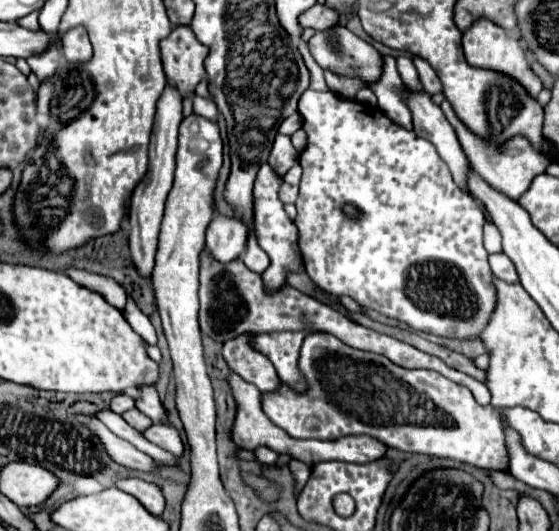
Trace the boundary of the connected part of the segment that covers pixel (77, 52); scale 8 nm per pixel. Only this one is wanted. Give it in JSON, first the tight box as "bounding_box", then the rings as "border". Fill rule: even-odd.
{"bounding_box":[61,27,93,61],"border":[[[85,27],[69,29],[63,35],[61,47],[63,47],[63,53],[65,53],[65,57],[69,61],[89,61],[91,55],[93,55],[91,41],[89,41],[89,37],[85,33]]]}

